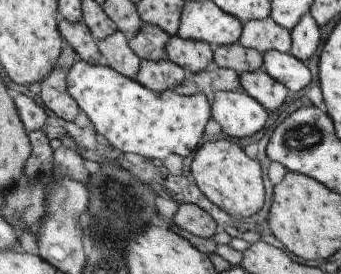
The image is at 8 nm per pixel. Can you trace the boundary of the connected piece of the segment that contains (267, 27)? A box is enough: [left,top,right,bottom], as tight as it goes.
[238,16,292,54]

